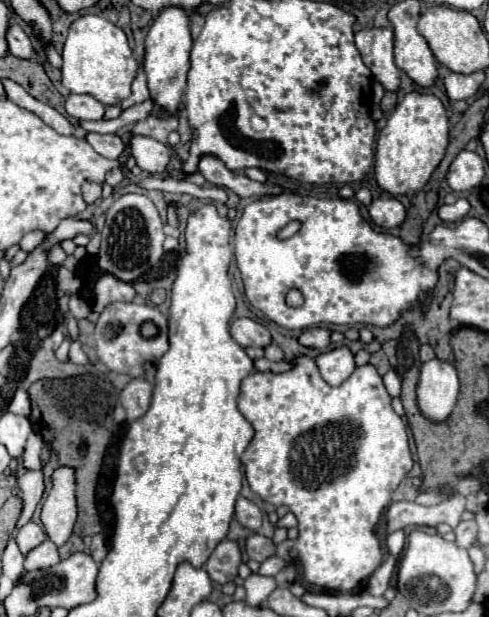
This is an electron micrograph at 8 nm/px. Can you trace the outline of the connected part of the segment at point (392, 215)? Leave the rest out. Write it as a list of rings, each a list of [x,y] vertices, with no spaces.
[[[378,197],[370,203],[370,217],[378,227],[394,229],[394,227],[400,227],[404,223],[406,209],[394,197]]]

